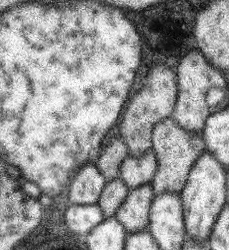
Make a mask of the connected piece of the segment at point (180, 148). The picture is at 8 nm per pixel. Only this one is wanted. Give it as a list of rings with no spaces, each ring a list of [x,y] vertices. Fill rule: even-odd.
[[[170,118],[161,120],[152,128],[152,150],[156,153],[156,174],[150,181],[150,186],[155,193],[165,192],[180,193],[188,180],[189,168],[203,155],[206,150],[202,132],[185,132],[180,125],[175,124]]]

